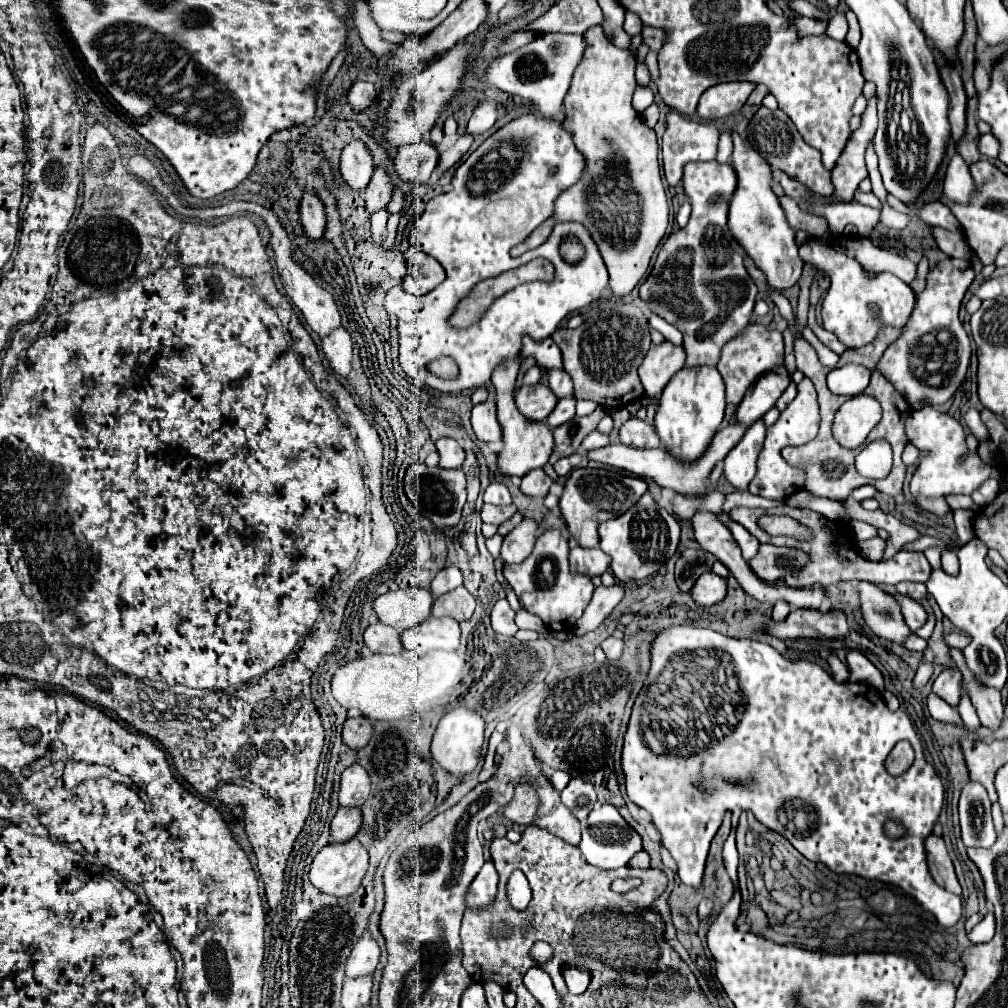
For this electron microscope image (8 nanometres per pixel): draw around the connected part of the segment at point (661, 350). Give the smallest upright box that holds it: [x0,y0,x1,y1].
[639,340,686,396]

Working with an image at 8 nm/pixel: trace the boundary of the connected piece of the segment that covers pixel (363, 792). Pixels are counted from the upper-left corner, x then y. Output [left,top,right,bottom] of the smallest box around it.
[339,764,371,806]

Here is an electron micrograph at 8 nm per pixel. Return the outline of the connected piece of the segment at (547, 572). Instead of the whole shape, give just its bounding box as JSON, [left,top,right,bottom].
[503,528,595,632]

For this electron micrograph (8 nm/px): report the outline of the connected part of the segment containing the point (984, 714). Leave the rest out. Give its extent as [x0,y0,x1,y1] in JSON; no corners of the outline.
[951,648,1003,728]

